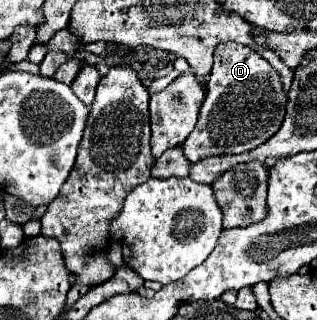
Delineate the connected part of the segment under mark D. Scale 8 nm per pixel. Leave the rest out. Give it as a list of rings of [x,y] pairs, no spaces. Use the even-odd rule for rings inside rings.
[[[229,41],[215,48],[215,62],[207,82],[207,98],[199,120],[181,144],[189,162],[199,162],[219,154],[241,154],[261,146],[283,124],[287,96],[277,70],[249,46]]]

